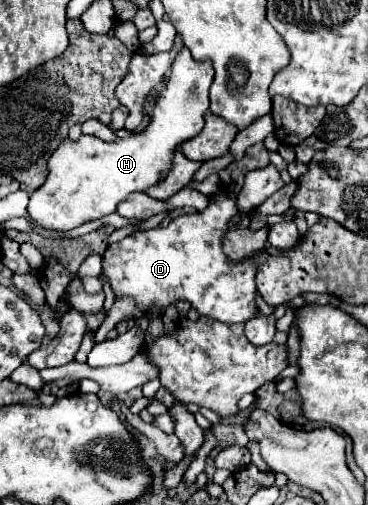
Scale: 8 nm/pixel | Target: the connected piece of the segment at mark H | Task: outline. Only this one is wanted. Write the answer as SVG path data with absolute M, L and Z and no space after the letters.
M182 50L174 64L166 90L154 108L152 122L144 132L120 138L118 142L102 142L96 136L82 136L78 142L70 138L50 158L50 174L46 182L30 194L28 214L46 230L72 230L84 222L112 214L120 202L132 192L144 192L158 182L170 168L176 146L196 136L204 126L204 114L208 112L208 90L214 70L210 62L196 62L190 50Z

